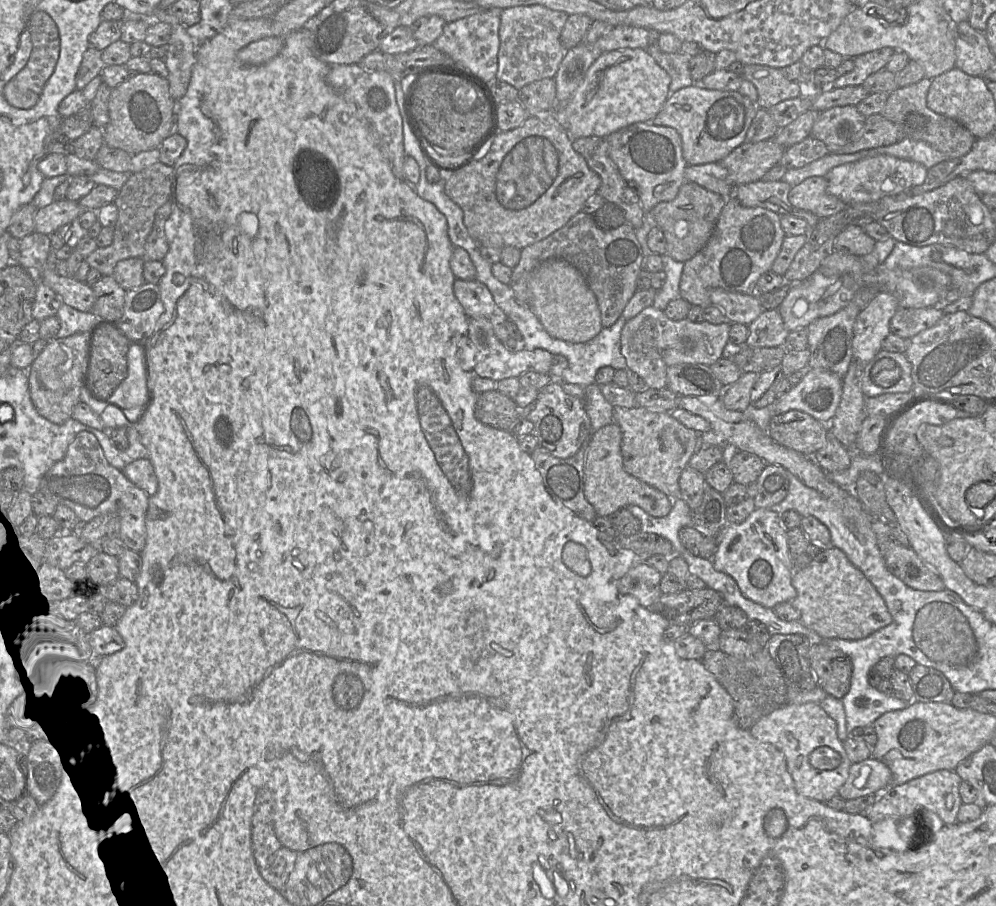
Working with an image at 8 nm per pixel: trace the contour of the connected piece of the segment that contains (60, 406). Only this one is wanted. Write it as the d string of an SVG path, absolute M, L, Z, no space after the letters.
M78 333L66 338L50 340L27 370L31 401L37 413L60 425L67 421L80 402L89 363L90 333Z

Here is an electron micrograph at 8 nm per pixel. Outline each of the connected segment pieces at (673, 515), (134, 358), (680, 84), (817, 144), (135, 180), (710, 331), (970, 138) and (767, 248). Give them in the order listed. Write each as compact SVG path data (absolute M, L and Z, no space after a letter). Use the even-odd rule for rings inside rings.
M682 498L672 501L672 509L664 517L653 517L636 505L626 507L641 523L641 531L667 539L673 547L674 555L687 554L679 540L679 531L692 526L691 509Z
M130 344L128 374L107 400L125 412L127 418L136 414L147 397L146 351L142 344Z
M657 42L651 43L646 51L654 58L656 63L669 74L671 78L669 96L682 88L694 84L689 69L691 57L682 52L672 54L662 52Z
M808 136L800 143L787 148L779 164L789 169L802 168L829 153L824 142Z
M158 161L144 170L128 174L127 181L118 192L114 204L118 218L113 227L113 242L107 247L98 247L86 259L91 268L103 276L112 276L117 263L128 258L143 258L145 243L153 228L155 215L160 207L171 200L173 167Z
M649 306L628 320L621 331L621 353L628 368L640 376L649 388L662 389L667 386L667 365L663 352L678 350L683 354L683 363L712 365L722 358L723 349L729 341L731 323L711 324L707 321L692 322L688 318L671 320L662 310Z
M924 77L915 84L896 88L890 92L881 114L899 125L906 137L926 142L943 153L948 159L959 158L971 150L976 138L956 120L938 114L927 106L926 98L931 80Z
M734 196L726 198L725 205L708 243L698 254L684 263L679 287L680 297L691 305L697 305L704 309L712 305L710 290L713 288L742 294L756 293L758 279L764 273L771 271L785 236L786 234L780 224L780 215L777 213L760 207L744 207Z

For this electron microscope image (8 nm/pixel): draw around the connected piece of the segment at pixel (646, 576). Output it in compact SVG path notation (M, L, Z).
M638 562L619 580L618 590L621 594L635 597L647 608L660 597L660 574L645 562Z

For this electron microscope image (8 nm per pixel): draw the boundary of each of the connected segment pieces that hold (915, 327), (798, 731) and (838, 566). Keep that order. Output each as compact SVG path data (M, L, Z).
M939 306L925 308L898 308L890 320L890 332L911 339L921 331L934 326L945 315Z
M786 703L762 717L749 731L757 740L773 744L784 754L795 788L804 797L825 803L838 794L849 776L852 762L837 735L837 724L818 703Z
M824 547L805 568L793 572L791 581L796 596L790 604L799 611L799 621L823 639L864 639L893 620L881 594L839 548Z

